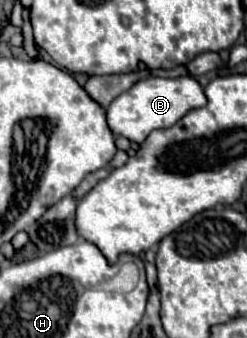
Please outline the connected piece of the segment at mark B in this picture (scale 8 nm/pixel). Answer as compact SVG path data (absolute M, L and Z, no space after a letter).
M191 75L175 77L175 79L165 79L165 77L139 79L129 91L119 95L107 107L107 125L115 135L123 135L133 143L143 143L143 139L147 139L151 131L175 125L187 111L195 107L203 107L203 103L207 103L207 97L203 95L203 87Z

